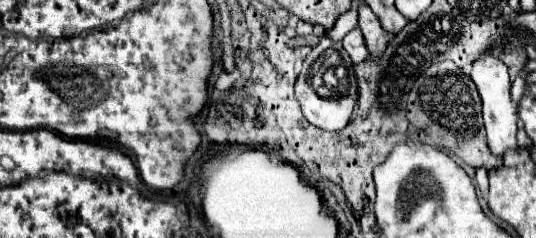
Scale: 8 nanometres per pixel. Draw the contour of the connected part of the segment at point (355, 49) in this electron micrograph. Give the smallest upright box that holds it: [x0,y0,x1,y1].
[342,28,368,64]

